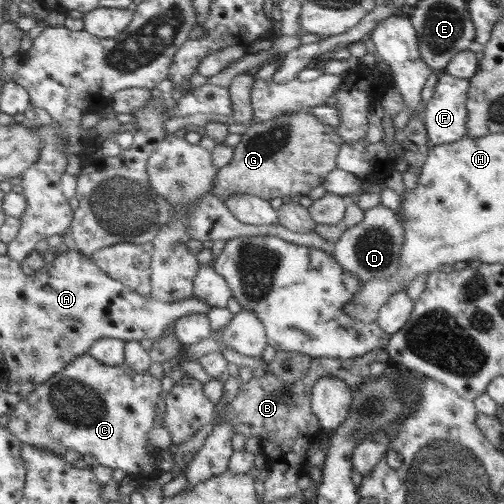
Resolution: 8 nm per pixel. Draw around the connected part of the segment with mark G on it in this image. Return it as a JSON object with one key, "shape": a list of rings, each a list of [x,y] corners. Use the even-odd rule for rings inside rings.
{"shape":[[[289,112],[287,116],[277,116],[262,124],[253,124],[240,134],[240,140],[232,148],[231,160],[216,170],[213,179],[211,194],[219,197],[222,201],[231,195],[253,195],[268,201],[270,198],[288,196],[305,196],[311,188],[322,184],[324,176],[331,172],[335,166],[340,145],[343,143],[336,130],[331,126],[323,126],[321,122],[315,122],[310,112]]]}

